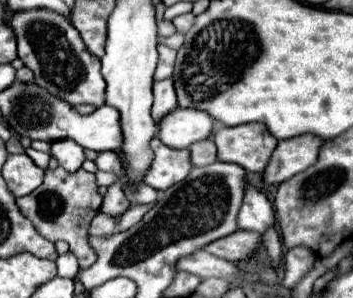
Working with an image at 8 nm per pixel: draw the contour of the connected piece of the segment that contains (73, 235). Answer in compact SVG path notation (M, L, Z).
M63 167L47 169L45 181L27 197L19 197L17 205L45 239L53 243L67 241L71 245L71 251L77 255L81 269L87 269L95 263L97 255L87 241L87 235L89 235L87 231L89 231L91 219L97 215L101 207L101 195L97 191L97 181L93 173L87 173L85 169L67 173Z

